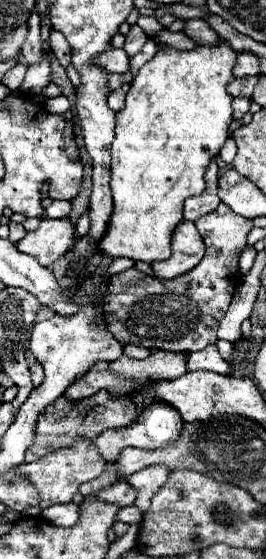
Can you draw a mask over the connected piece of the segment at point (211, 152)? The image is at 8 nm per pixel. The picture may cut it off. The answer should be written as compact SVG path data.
M226 41L210 47L198 47L194 51L176 51L166 47L142 65L130 85L130 91L126 93L126 107L116 113L116 135L110 165L114 211L102 241L92 249L92 255L108 255L112 259L126 257L134 263L156 263L172 255L170 239L176 225L184 221L184 201L204 191L204 173L228 139L228 127L232 123L232 97L226 87L234 79L234 65L236 51Z

